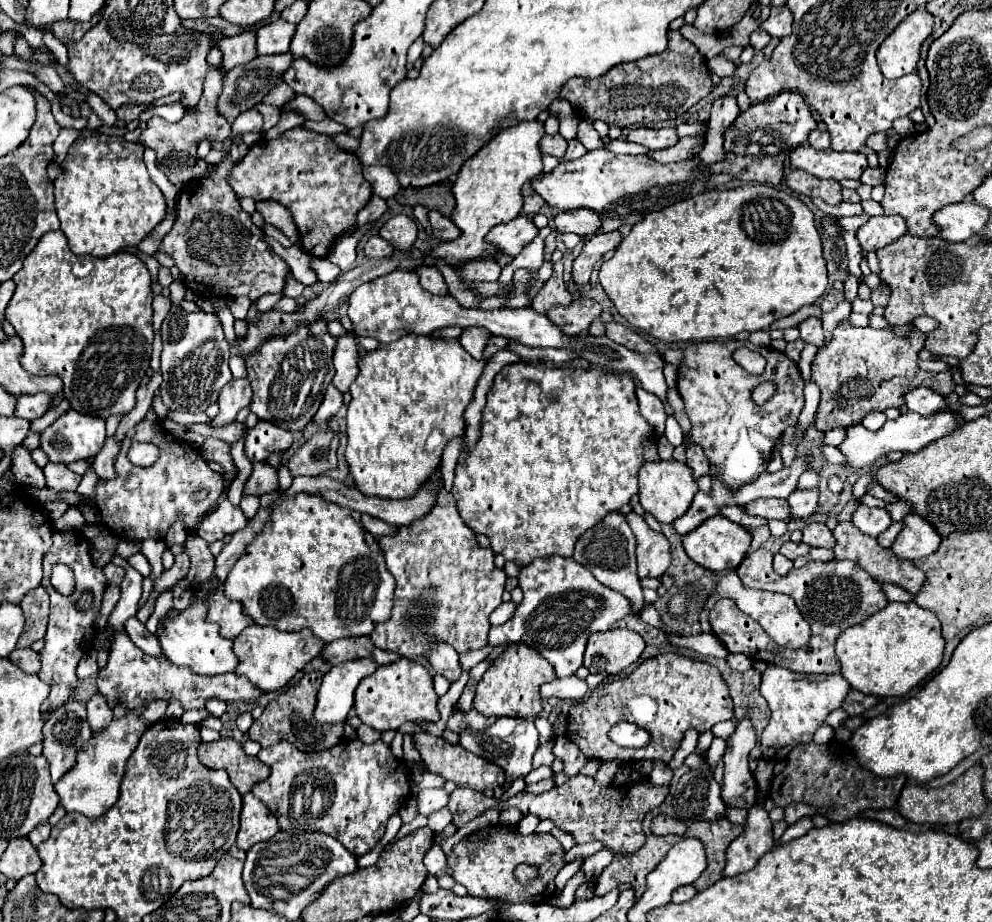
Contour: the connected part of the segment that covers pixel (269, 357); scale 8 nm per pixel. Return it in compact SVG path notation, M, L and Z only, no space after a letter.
M298 328L292 336L268 340L264 348L256 350L248 360L248 380L252 384L254 396L250 410L266 422L288 428L290 432L302 430L316 414L324 392L334 376L332 354L336 348L336 338L328 332L314 336L308 328Z

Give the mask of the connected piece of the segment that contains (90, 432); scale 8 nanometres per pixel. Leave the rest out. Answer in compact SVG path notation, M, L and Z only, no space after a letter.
M68 410L42 432L42 450L50 462L76 462L94 458L106 440L106 422L96 416Z

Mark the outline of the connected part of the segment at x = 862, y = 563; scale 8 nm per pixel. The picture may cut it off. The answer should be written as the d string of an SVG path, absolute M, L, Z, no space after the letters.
M840 522L840 524L834 528L834 538L836 538L836 546L834 546L836 560L850 560L850 562L858 564L858 566L864 568L876 582L898 584L898 586L902 586L906 592L910 592L912 596L916 596L916 594L920 592L920 588L924 586L926 574L924 574L920 568L916 568L914 562L896 558L888 548L882 548L876 538L862 534L852 522Z

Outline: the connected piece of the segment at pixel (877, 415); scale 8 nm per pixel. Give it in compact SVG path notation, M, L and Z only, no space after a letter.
M871 412L864 417L861 423L868 430L877 431L883 426L886 419L886 415L883 412Z

